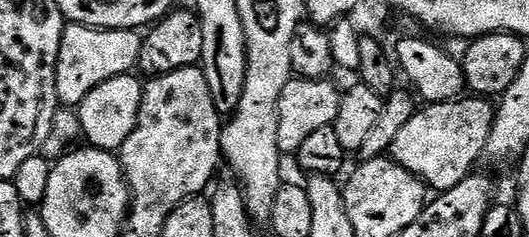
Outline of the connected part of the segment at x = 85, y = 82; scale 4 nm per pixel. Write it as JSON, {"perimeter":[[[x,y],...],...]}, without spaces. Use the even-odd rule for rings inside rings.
{"perimeter":[[[68,24],[61,35],[61,51],[57,55],[55,72],[60,106],[78,107],[87,98],[89,91],[93,91],[93,87],[101,87],[101,83],[114,77],[128,76],[138,66],[142,42],[143,37],[133,29],[95,29],[91,25]]]}

